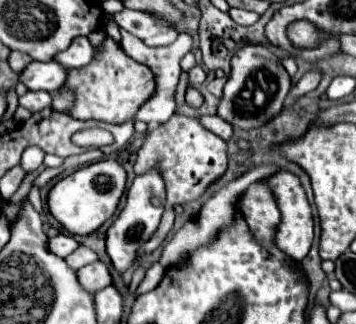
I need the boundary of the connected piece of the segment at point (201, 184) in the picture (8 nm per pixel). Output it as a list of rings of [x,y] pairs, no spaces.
[[[173,115],[167,123],[161,123],[157,127],[151,127],[145,135],[145,143],[137,151],[135,161],[135,173],[143,175],[143,171],[159,171],[165,189],[167,189],[167,201],[165,201],[165,213],[161,217],[161,225],[155,231],[155,235],[143,245],[143,251],[151,255],[165,239],[165,235],[173,227],[173,205],[175,203],[189,203],[199,199],[211,183],[215,183],[223,173],[227,171],[227,143],[217,137],[215,133],[207,131],[197,119]]]

